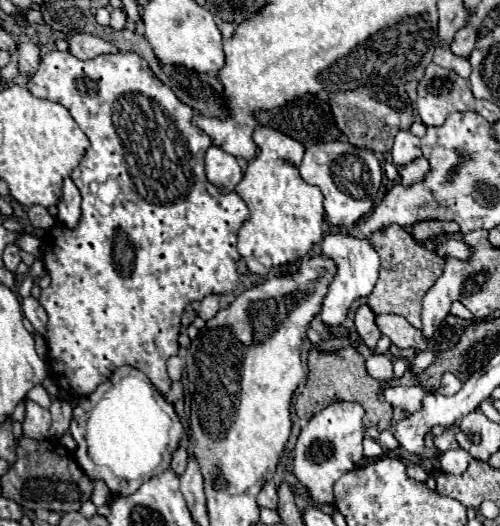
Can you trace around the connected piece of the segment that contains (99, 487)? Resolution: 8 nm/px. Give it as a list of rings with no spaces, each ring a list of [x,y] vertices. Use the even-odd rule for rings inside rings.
[[[94,481],[94,493],[90,497],[90,501],[96,505],[96,507],[102,507],[104,503],[108,503],[112,499],[112,493],[110,489],[106,487],[104,481]]]

